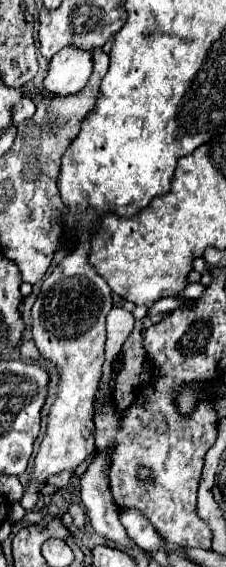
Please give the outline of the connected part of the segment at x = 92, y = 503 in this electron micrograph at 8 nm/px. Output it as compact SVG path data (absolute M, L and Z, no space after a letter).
M101 452L91 460L89 468L79 478L79 488L81 488L81 502L87 510L93 530L119 546L141 550L129 538L125 526L121 524L119 510L109 490L109 452Z

